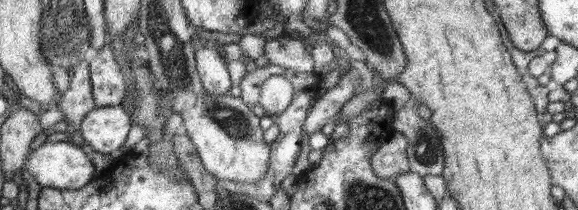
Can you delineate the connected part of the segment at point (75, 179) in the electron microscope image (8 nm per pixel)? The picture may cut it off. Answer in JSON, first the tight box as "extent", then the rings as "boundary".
{"extent":[23,141,95,190],"boundary":[[[45,141],[35,151],[31,152],[28,162],[23,169],[27,169],[31,176],[42,187],[49,187],[59,190],[83,189],[88,182],[95,178],[95,166],[91,161],[92,157],[75,145],[72,141]]]}

